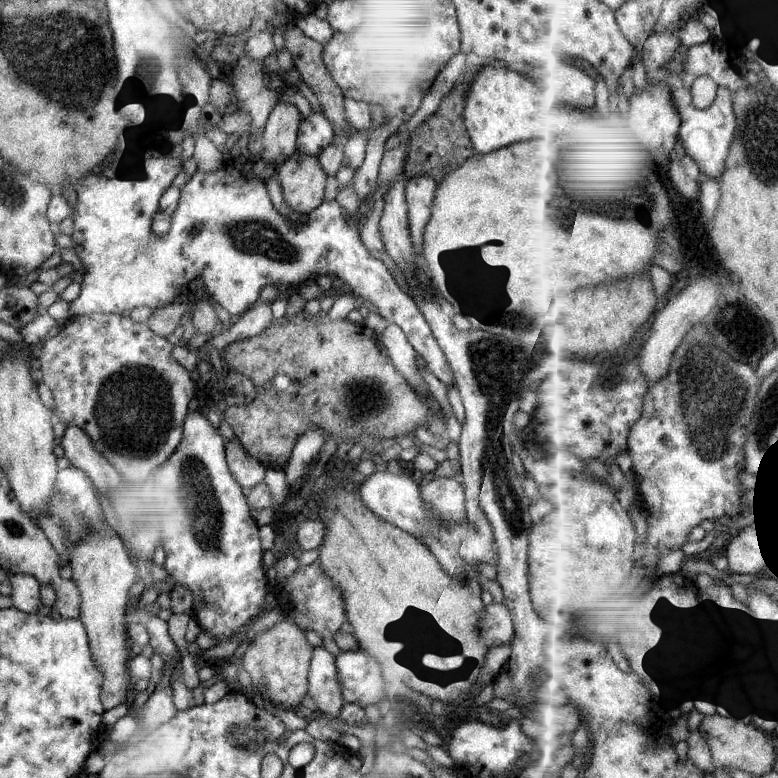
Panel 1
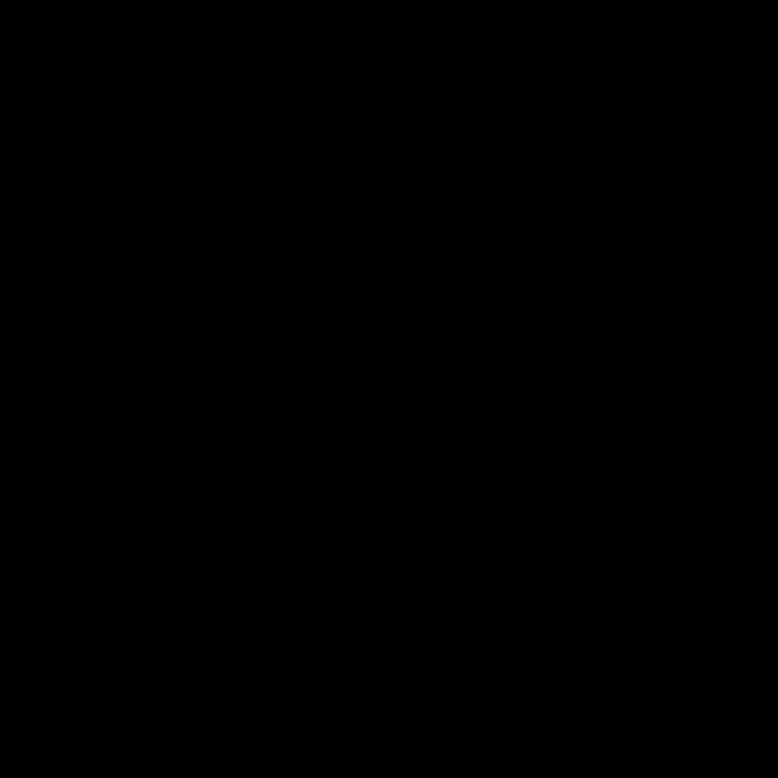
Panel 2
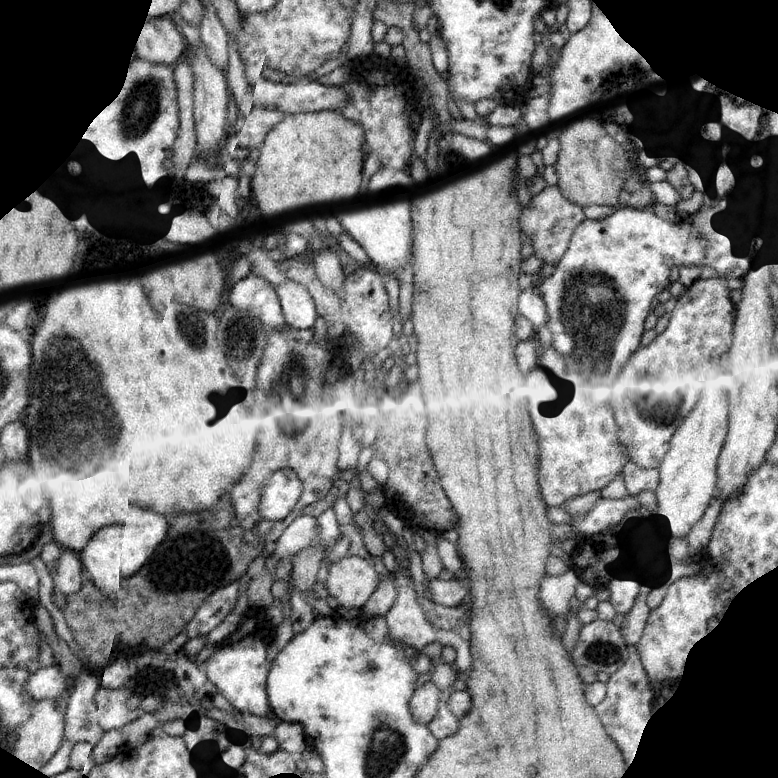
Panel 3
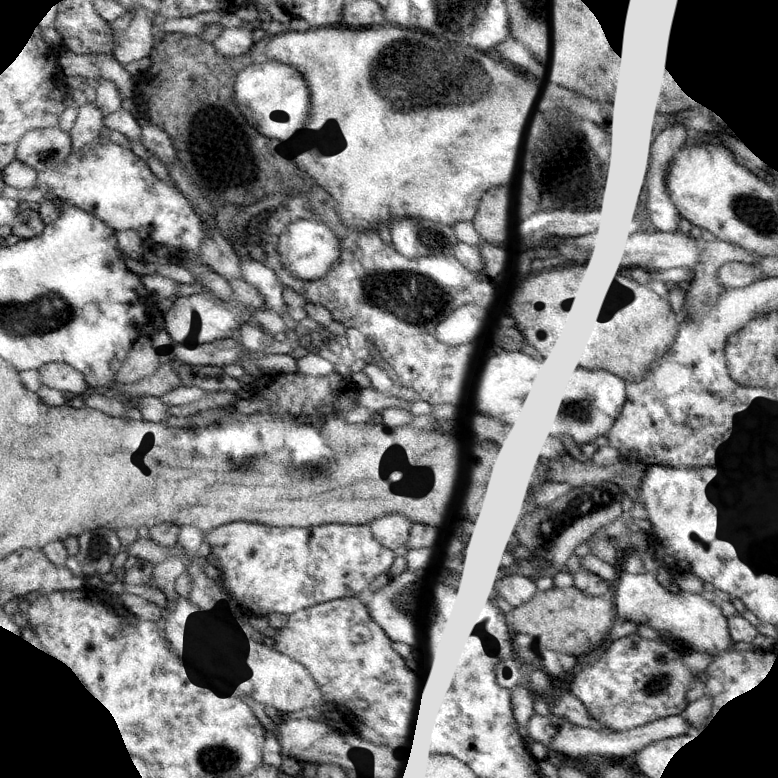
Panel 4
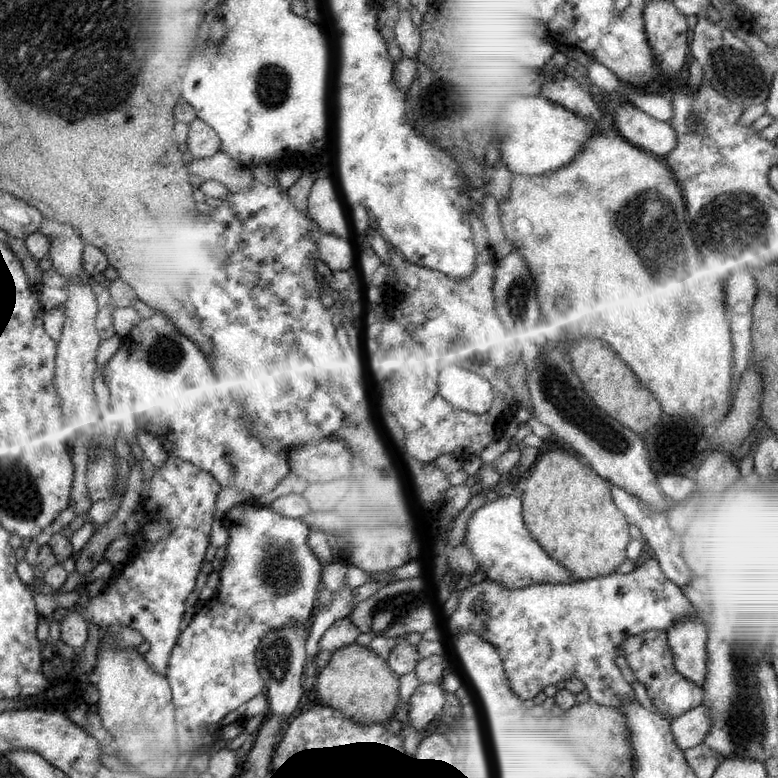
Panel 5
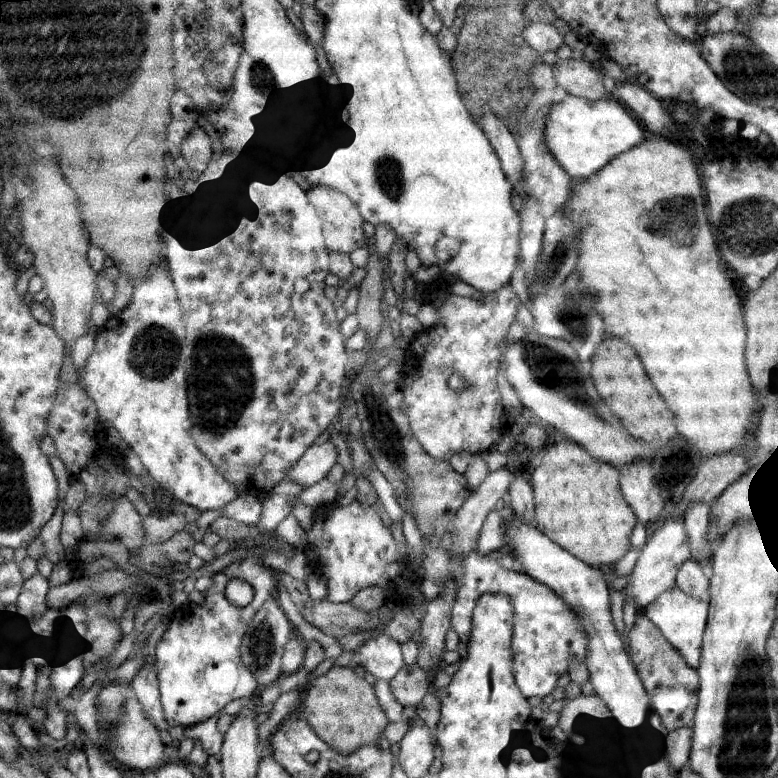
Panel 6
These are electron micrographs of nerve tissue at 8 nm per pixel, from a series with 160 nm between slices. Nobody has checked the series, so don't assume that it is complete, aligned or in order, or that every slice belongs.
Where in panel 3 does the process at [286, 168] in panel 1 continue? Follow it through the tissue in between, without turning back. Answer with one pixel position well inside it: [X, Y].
[351, 579]

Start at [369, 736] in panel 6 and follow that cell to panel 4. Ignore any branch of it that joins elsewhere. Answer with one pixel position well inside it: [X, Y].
[568, 619]

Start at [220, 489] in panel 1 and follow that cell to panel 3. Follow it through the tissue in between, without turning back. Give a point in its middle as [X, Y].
[595, 303]

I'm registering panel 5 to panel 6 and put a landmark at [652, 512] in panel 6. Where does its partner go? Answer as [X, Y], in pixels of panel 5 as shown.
[646, 513]

